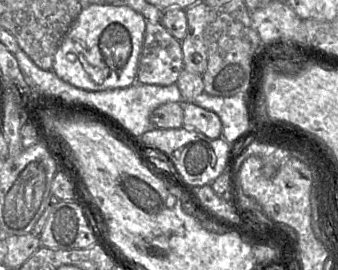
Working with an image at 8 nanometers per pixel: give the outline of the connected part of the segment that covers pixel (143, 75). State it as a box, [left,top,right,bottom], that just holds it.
[136,22,184,86]

